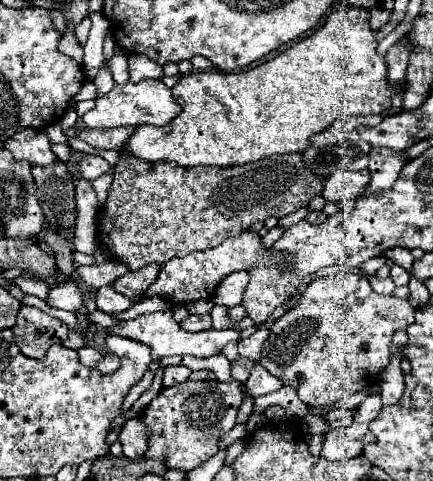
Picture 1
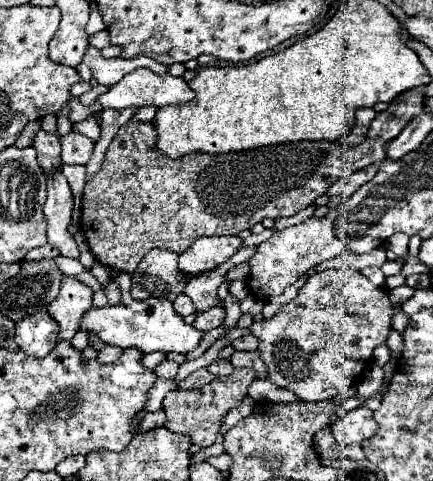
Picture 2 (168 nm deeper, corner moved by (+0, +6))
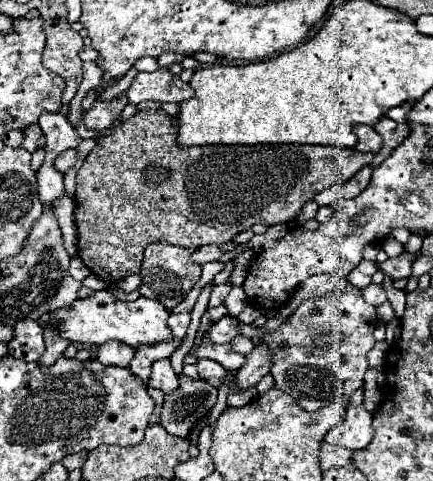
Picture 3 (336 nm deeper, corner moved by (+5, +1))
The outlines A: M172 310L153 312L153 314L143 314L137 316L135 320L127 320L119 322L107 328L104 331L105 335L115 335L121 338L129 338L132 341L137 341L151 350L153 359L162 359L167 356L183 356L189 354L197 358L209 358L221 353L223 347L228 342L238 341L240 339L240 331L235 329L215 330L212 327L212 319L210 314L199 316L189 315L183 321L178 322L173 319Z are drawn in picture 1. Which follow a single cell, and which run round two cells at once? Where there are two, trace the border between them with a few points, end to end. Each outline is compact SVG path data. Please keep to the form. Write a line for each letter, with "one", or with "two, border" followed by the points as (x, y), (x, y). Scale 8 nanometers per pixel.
A: two, border (179, 325), (191, 332), (211, 328)

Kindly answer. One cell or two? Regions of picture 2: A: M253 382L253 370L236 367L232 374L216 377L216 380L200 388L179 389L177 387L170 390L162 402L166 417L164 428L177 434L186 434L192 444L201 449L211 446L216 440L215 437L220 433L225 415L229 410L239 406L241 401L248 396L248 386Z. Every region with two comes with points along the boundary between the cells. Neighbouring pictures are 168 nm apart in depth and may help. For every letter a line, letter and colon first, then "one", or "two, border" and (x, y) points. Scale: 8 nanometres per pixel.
A: one

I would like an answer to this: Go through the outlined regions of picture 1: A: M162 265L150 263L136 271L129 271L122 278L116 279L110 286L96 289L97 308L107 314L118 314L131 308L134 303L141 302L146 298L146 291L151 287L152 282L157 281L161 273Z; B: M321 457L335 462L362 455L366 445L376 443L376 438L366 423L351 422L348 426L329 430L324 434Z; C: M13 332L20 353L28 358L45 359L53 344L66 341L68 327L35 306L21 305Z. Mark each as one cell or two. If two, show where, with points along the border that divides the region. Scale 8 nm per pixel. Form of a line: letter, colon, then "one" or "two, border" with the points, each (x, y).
A: two, border (111, 284), (122, 293), (133, 303)
B: one
C: one

